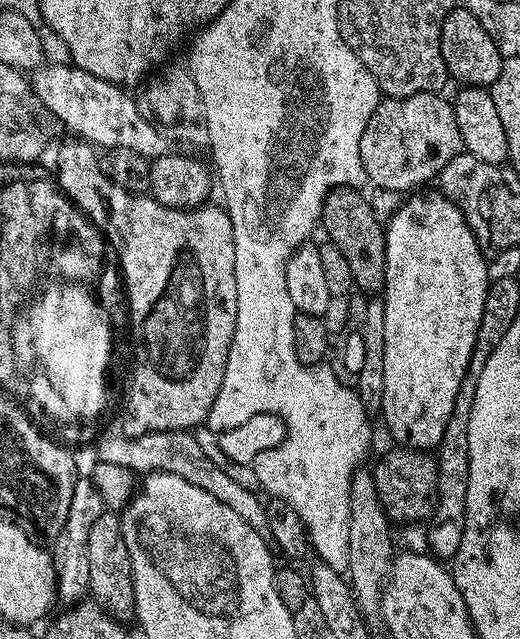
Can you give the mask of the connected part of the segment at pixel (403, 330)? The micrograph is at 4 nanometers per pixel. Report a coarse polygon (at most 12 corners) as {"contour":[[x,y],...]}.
{"contour":[[438,191],[385,221],[385,395],[400,446],[445,435],[488,258]]}

